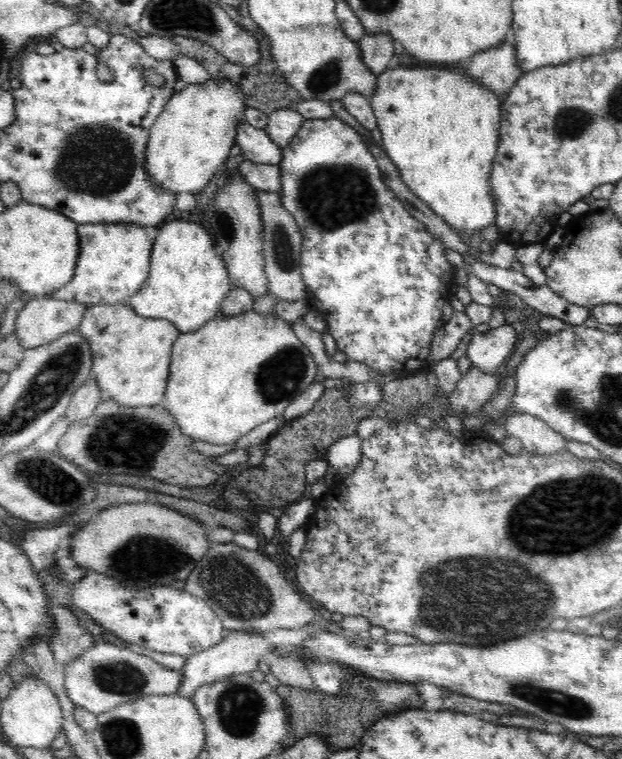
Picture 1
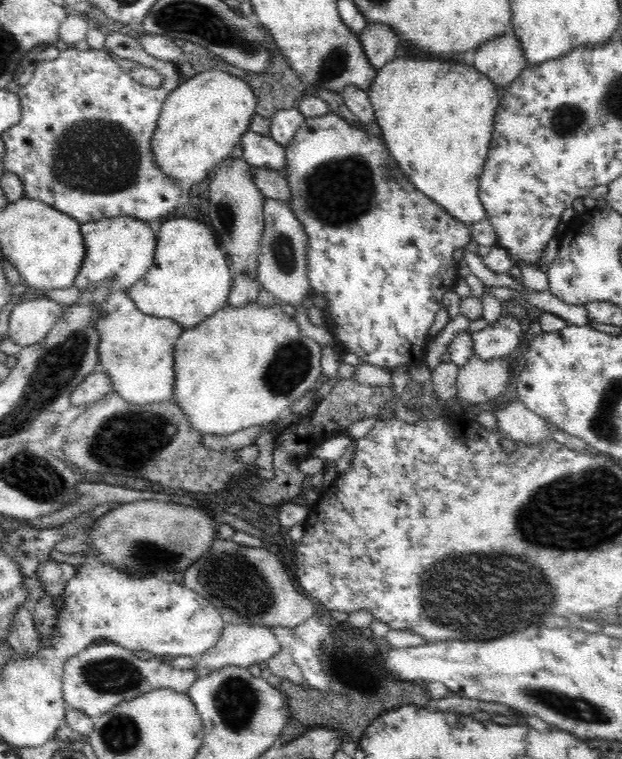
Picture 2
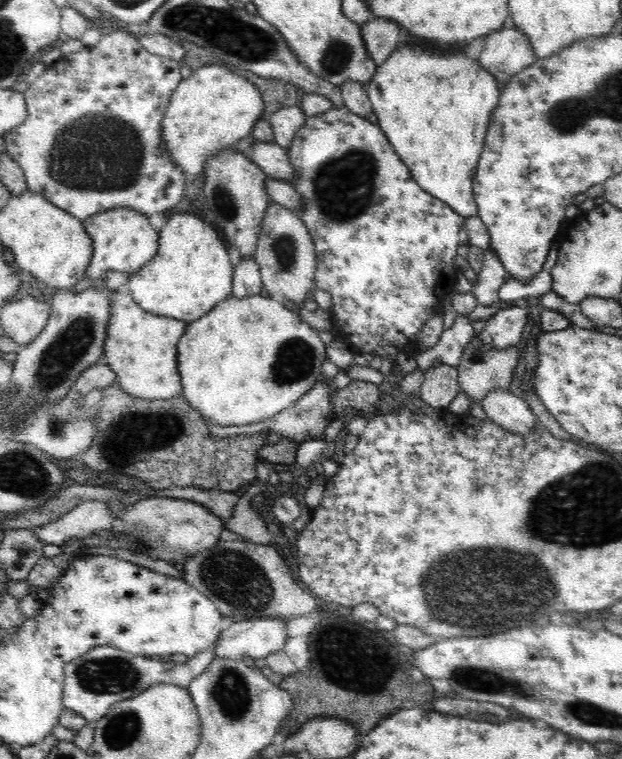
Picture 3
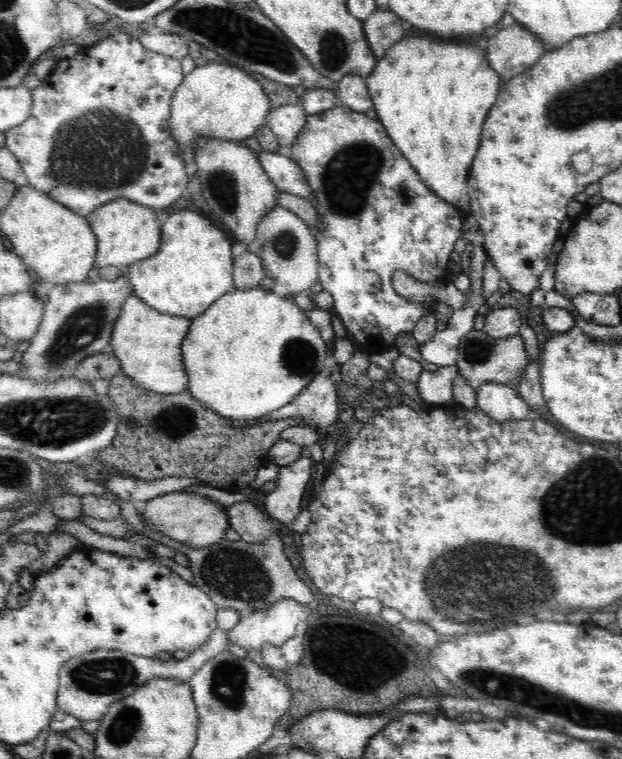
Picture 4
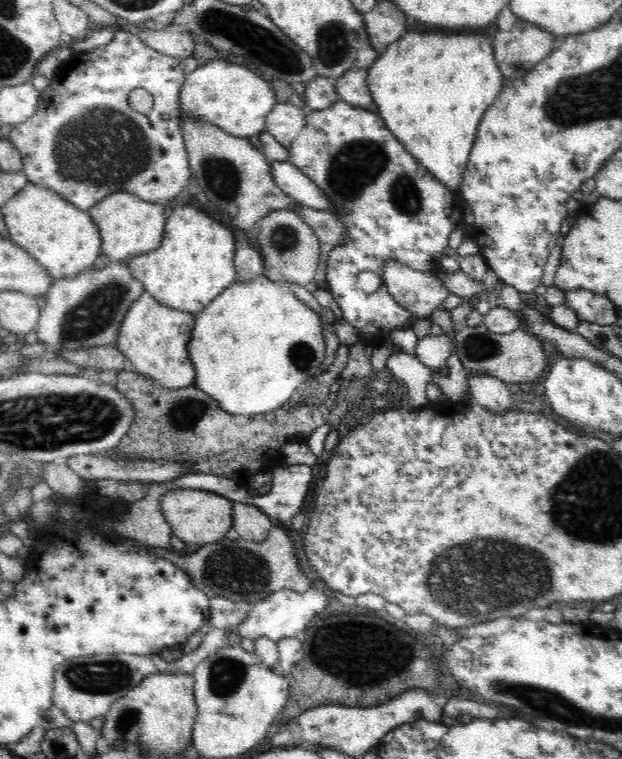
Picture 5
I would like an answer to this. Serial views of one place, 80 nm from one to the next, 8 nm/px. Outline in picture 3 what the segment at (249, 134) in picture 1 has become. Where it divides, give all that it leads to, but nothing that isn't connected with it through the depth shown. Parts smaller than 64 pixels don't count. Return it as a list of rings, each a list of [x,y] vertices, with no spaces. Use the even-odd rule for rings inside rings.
[[[255,139],[251,144],[249,159],[268,176],[291,184],[294,178],[294,167],[287,155],[287,149],[282,148],[275,141],[265,143]]]

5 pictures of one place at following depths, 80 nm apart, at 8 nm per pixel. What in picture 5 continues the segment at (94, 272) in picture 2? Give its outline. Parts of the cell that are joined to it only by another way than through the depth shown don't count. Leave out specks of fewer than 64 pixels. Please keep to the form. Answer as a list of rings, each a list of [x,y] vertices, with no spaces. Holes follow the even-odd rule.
[[[112,192],[89,210],[102,239],[101,253],[113,262],[134,258],[142,252],[160,248],[165,233],[166,210],[164,205],[146,202],[129,192]]]

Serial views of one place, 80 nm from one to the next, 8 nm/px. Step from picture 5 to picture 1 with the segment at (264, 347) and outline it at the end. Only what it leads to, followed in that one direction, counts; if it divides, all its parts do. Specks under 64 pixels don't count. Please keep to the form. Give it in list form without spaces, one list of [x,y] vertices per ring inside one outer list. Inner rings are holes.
[[[249,311],[239,316],[216,316],[194,332],[180,333],[173,345],[170,374],[162,406],[174,417],[182,434],[210,444],[232,444],[254,428],[283,416],[286,407],[316,378],[317,365],[310,350],[294,335],[292,325],[277,316]]]

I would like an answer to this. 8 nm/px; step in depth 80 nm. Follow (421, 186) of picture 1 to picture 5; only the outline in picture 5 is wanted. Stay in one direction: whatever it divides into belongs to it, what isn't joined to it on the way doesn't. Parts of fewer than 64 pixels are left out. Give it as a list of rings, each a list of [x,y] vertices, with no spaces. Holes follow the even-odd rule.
[[[410,30],[400,40],[388,45],[371,64],[367,74],[371,97],[390,132],[442,186],[447,186],[460,197],[462,174],[466,170],[478,126],[484,112],[503,88],[503,74],[498,68],[493,44],[488,40],[487,34]]]

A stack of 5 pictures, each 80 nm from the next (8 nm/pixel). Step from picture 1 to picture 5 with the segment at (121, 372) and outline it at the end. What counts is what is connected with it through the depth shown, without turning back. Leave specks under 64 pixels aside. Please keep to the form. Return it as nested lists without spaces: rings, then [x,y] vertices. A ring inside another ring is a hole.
[[[144,292],[130,304],[130,310],[117,332],[116,349],[126,357],[126,369],[155,380],[154,384],[160,388],[186,388],[195,379],[194,365],[188,353],[188,341],[194,324],[195,316],[192,313],[166,307]]]

